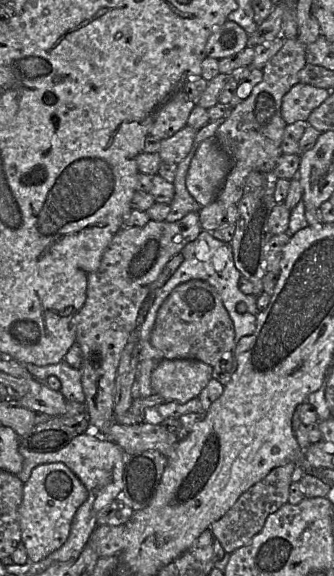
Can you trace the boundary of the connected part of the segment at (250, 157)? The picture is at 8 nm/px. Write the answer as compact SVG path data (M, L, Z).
M298 38L285 39L283 46L263 68L261 82L255 85L251 94L231 108L229 116L218 127L215 138L219 147L229 156L232 167L221 187L216 200L236 204L244 195L245 179L252 171L271 174L283 154L282 138L286 122L281 115L284 95L297 83L299 73L306 63L306 45Z

